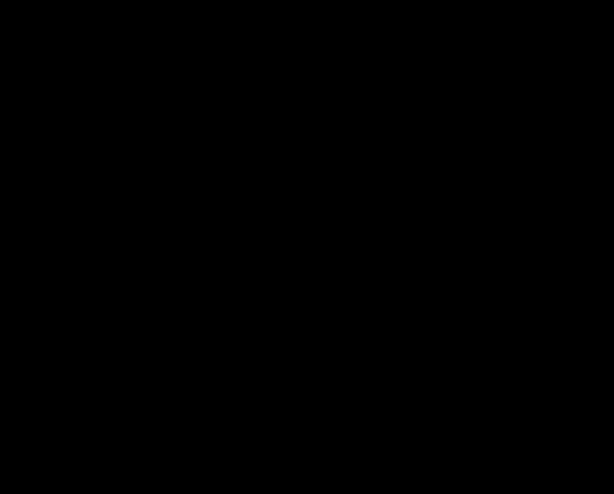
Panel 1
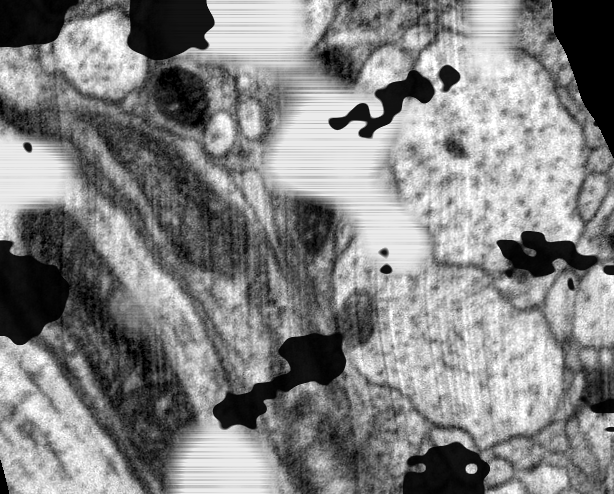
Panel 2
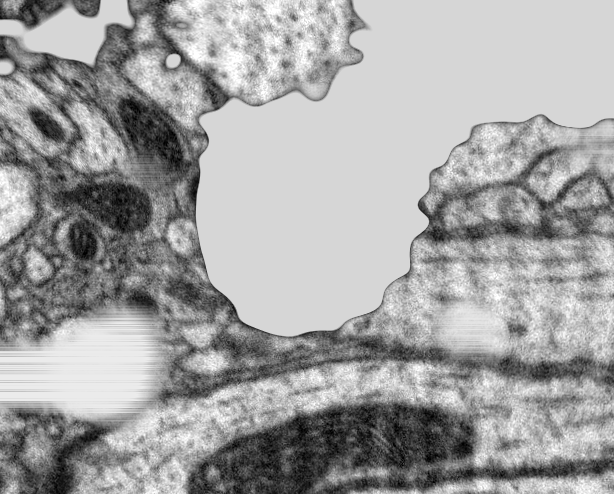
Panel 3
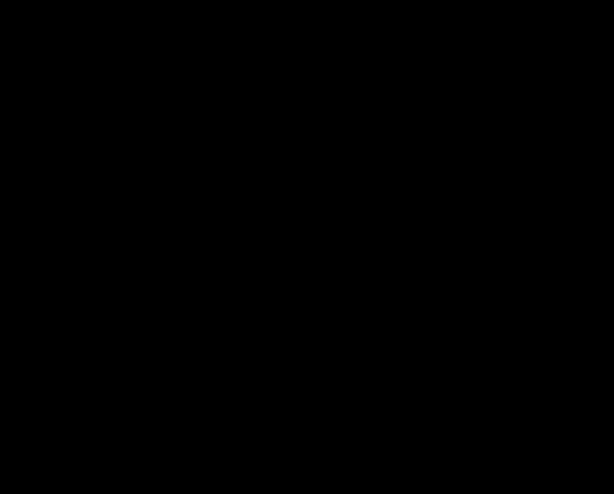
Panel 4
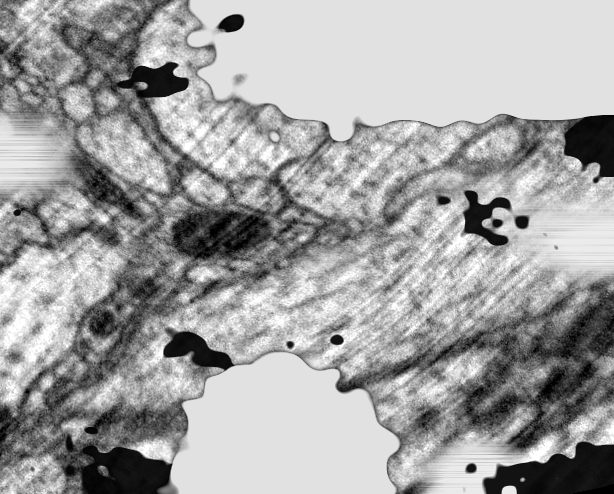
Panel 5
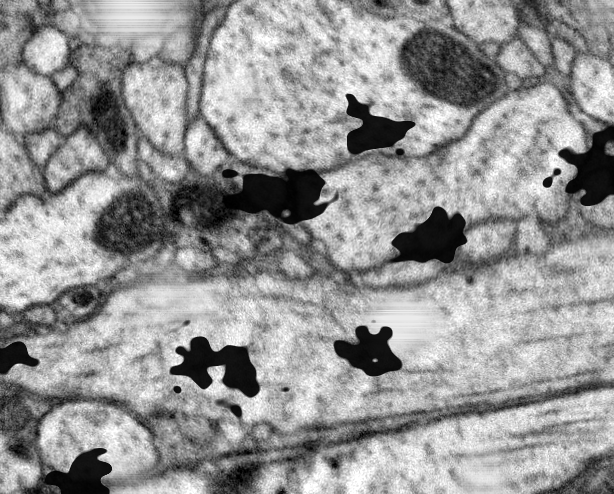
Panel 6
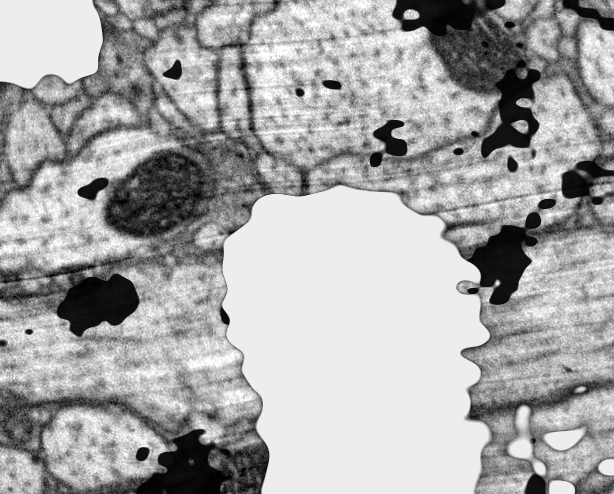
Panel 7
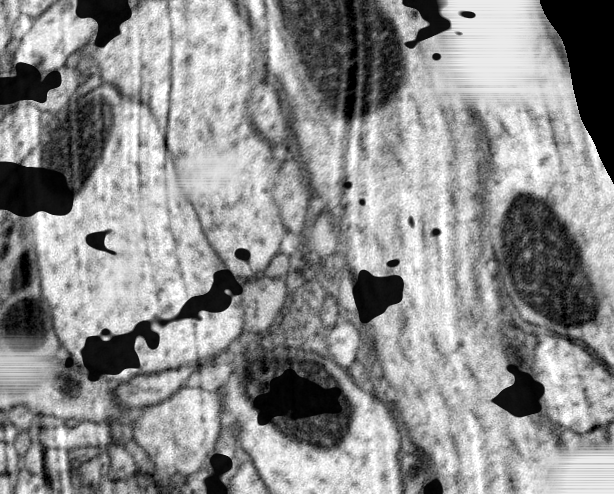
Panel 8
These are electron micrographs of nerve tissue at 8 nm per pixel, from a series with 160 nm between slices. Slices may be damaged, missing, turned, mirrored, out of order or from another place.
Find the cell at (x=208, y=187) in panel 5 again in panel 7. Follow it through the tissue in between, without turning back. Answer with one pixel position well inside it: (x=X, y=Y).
(x=233, y=95)

